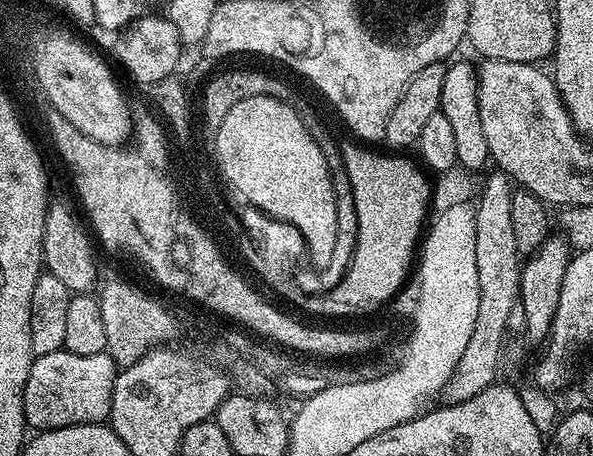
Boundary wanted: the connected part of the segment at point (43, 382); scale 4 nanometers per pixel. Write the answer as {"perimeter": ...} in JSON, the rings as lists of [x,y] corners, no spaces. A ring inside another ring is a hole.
{"perimeter":[[[63,348],[56,352],[37,355],[24,384],[24,416],[27,427],[41,432],[65,426],[83,426],[89,422],[105,423],[110,417],[115,373],[116,363],[105,352],[96,356],[76,356]]]}

